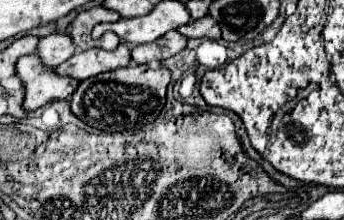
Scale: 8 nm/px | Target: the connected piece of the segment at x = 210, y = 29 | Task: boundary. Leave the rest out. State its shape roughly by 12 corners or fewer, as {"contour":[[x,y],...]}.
{"contour":[[201,17],[177,29],[189,39],[221,39],[219,23]]}

